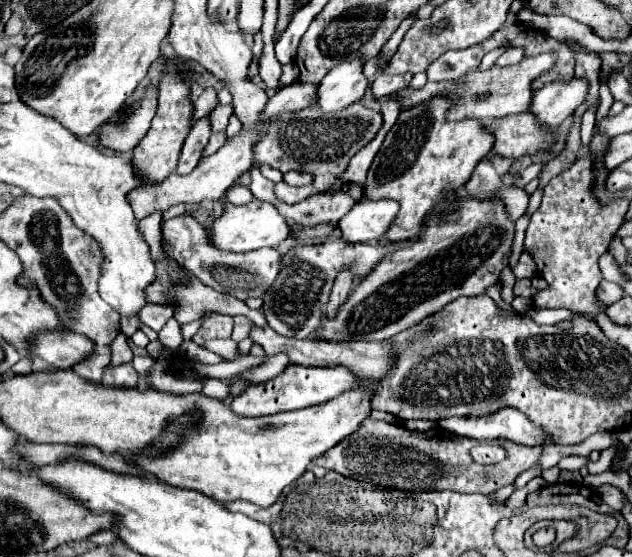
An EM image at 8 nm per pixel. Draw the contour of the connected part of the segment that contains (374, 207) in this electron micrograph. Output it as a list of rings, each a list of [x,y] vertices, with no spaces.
[[[361,200],[347,216],[339,220],[339,228],[347,242],[379,240],[399,212],[397,200]]]

